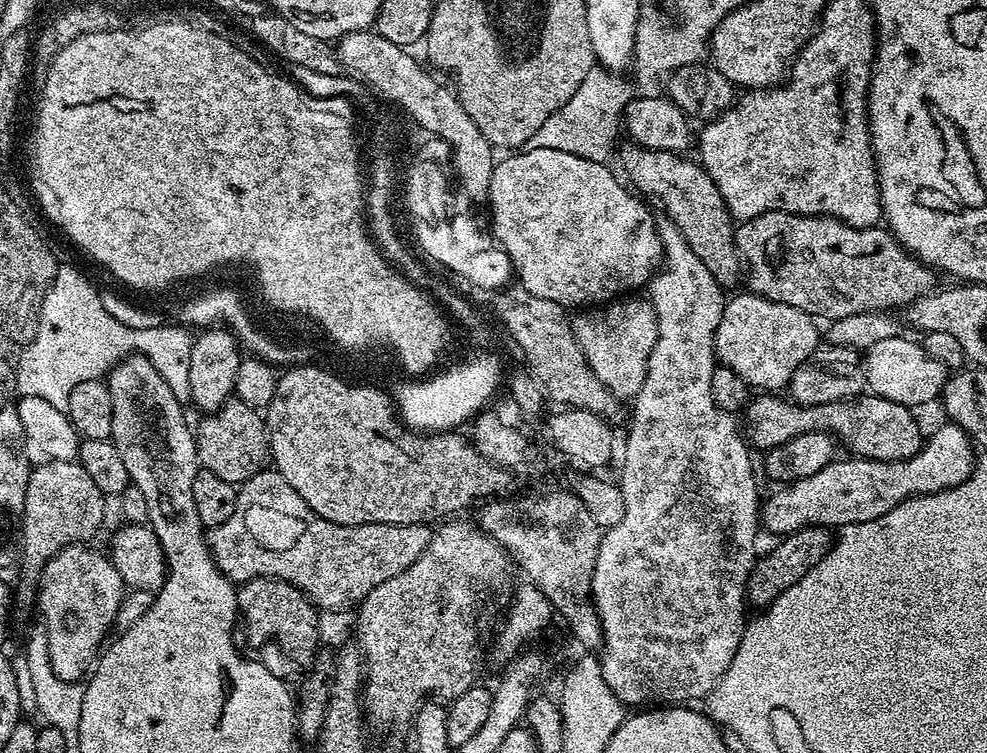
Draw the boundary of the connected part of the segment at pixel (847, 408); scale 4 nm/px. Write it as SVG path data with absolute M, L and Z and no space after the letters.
M760 394L757 398L749 399L743 409L744 424L742 420L742 432L747 443L753 449L767 450L794 438L798 434L807 432L829 432L841 445L845 444L849 448L853 457L862 460L881 460L882 462L894 462L895 460L905 460L920 452L922 435L920 436L920 424L915 420L913 409L906 404L890 402L881 396L871 394L861 394L850 400L839 400L830 402L822 406L800 406L793 404L791 399L780 394Z

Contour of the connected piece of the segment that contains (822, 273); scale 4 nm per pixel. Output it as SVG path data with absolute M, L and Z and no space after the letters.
M767 212L758 214L749 220L741 220L735 225L736 249L742 261L743 271L748 276L747 291L753 296L761 296L763 300L770 302L782 302L786 306L794 306L802 310L808 316L821 318L825 316L825 321L831 322L838 318L850 318L850 314L862 314L863 312L878 312L881 310L892 310L894 306L907 306L920 296L925 296L928 292L937 287L937 273L928 265L922 263L919 258L912 255L904 245L896 241L896 237L888 231L887 227L877 226L874 228L855 228L849 224L843 224L841 220L836 220L832 216L799 216L789 212Z

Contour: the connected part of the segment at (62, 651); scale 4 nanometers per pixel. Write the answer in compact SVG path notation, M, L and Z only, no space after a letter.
M77 543L58 550L46 562L39 580L38 607L44 619L42 627L48 634L50 666L64 680L73 682L79 681L80 675L87 673L97 659L105 643L104 631L115 625L126 595L122 574L118 574L111 559L88 547L92 546Z

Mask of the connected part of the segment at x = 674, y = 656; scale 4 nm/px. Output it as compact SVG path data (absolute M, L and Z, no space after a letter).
M664 218L664 219L661 219L661 220L660 220L660 221L659 221L659 224L658 224L658 231L659 231L659 234L660 234L660 246L661 246L661 249L662 249L662 263L661 263L661 264L660 264L660 265L659 265L659 268L658 268L658 271L657 271L657 272L656 272L656 273L655 273L655 275L653 275L653 277L652 277L652 279L651 279L651 280L649 280L649 281L648 281L648 283L647 283L647 285L646 285L646 291L648 291L648 292L646 292L646 296L647 296L647 299L649 299L649 300L651 300L651 301L652 301L652 309L653 309L653 310L654 310L654 314L655 314L655 315L656 315L656 325L657 325L657 326L658 326L658 338L657 338L657 339L656 339L656 341L655 341L655 342L654 342L654 350L653 350L653 351L652 351L652 353L651 353L651 354L650 354L650 358L649 358L649 359L648 359L648 369L647 369L647 370L646 370L646 378L645 378L645 379L644 379L644 381L643 381L643 382L642 382L642 390L638 390L638 394L637 394L637 395L636 395L636 396L635 396L635 397L634 397L634 399L633 399L633 400L632 400L632 401L631 401L631 404L632 404L632 425L630 425L630 426L629 426L629 428L628 428L628 441L626 441L626 442L625 442L625 444L624 444L624 469L622 469L622 470L621 470L621 472L620 472L620 478L618 478L618 485L619 485L619 488L620 488L620 490L621 490L621 492L622 492L622 497L624 497L624 499L625 499L625 513L624 513L624 515L623 515L623 517L622 517L622 520L621 520L621 521L620 521L620 522L618 522L618 524L617 524L617 525L616 525L616 526L614 526L614 527L613 527L613 528L610 528L610 529L607 529L607 531L605 531L605 532L604 532L604 533L603 533L603 535L601 535L601 537L600 537L600 549L599 549L599 550L598 550L598 558L597 558L597 559L596 559L596 569L595 569L595 570L594 570L594 574L593 574L593 575L592 575L592 602L593 602L593 604L595 604L595 606L596 606L596 613L597 613L597 614L598 614L598 618L599 618L599 619L600 619L600 635L601 635L601 637L602 637L602 651L601 651L601 652L600 652L600 653L599 653L599 656L598 656L598 659L599 659L599 661L600 661L600 669L601 669L601 670L602 670L602 674L603 674L603 675L604 675L604 680L605 680L605 681L606 681L606 682L607 682L607 683L608 683L608 685L609 685L609 686L611 686L611 688L613 688L613 689L614 689L614 691L616 691L616 694L617 694L617 696L619 696L619 697L620 697L620 699L621 699L621 700L623 700L623 701L624 701L624 703L625 703L625 705L628 705L628 706L632 706L632 704L640 704L640 705L636 705L636 706L648 706L648 705L651 705L651 704L652 704L652 703L653 703L653 702L667 702L667 703L668 703L668 704L669 704L669 705L672 705L672 706L684 706L684 705L687 705L687 704L688 704L688 703L689 703L689 702L696 702L696 701L692 701L692 700L700 700L700 699L702 699L702 698L703 698L703 696L704 696L704 699L705 699L705 698L708 698L708 697L711 697L711 694L712 694L712 692L713 692L713 690L715 690L715 689L716 689L716 683L717 683L717 682L718 682L718 681L720 681L720 680L721 680L721 679L723 679L723 677L724 677L724 675L725 675L725 674L726 674L726 670L727 670L727 669L728 669L728 667L729 667L729 666L730 666L730 662L731 662L731 661L732 661L732 659L733 659L733 658L734 658L734 654L735 654L735 653L736 653L736 651L737 651L737 650L738 650L738 646L739 646L739 645L740 645L740 638L741 638L741 636L743 636L743 635L744 635L744 629L745 629L745 627L746 627L746 619L745 619L745 620L744 620L744 608L745 608L745 609L746 609L746 604L745 604L745 601L744 601L744 600L743 600L743 599L741 599L741 597L743 597L743 596L744 596L744 595L745 595L745 592L746 592L746 585L747 585L747 582L748 582L748 576L749 576L749 575L750 575L750 573L751 573L751 572L752 572L752 567L753 567L753 566L754 566L754 565L756 565L756 562L757 562L757 559L758 559L758 551L757 551L757 552L756 552L756 527L757 527L757 528L758 528L758 529L759 529L759 528L760 528L760 527L761 527L761 524L762 524L762 495L761 495L761 496L760 496L760 492L759 492L759 490L758 490L758 489L756 489L756 476L755 476L755 474L754 474L754 473L752 473L752 456L751 456L751 454L752 454L752 455L753 455L753 453L752 453L752 452L751 452L751 451L750 451L750 448L749 448L749 445L748 445L748 444L747 444L747 443L746 443L746 440L745 440L745 437L744 437L744 436L743 436L743 435L742 435L742 432L741 432L741 429L740 429L740 428L739 428L739 427L738 427L738 424L737 424L737 421L736 421L736 424L735 424L735 422L734 422L734 421L732 421L732 420L735 420L735 419L733 419L733 417L732 417L732 416L731 416L731 415L729 415L729 413L726 413L726 412L723 412L723 411L722 411L722 410L721 410L721 409L720 409L720 408L719 408L719 407L718 407L718 406L717 406L717 405L716 405L716 403L715 403L715 402L714 402L714 394L710 394L710 378L711 378L711 377L712 377L712 375L713 375L713 374L714 374L714 370L715 370L715 369L716 369L716 368L717 368L717 367L718 367L718 361L717 361L717 359L716 359L716 349L715 349L715 345L716 345L716 331L717 331L717 330L718 330L718 326L719 326L719 325L720 325L720 323L721 323L721 322L722 322L722 314L723 314L723 313L724 313L724 305L725 305L725 303L726 303L726 295L725 295L725 296L724 296L724 292L725 292L725 289L724 289L724 288L723 288L723 287L722 287L722 286L721 286L721 284L720 284L720 283L719 283L719 282L717 282L717 280L716 280L716 279L715 279L715 278L714 278L714 274L710 274L710 270L706 270L706 266L702 266L702 258L698 258L698 254L694 254L694 250L690 250L690 246L689 246L689 245L688 245L688 243L687 243L687 242L686 242L686 238L685 238L685 237L684 237L684 235L683 235L683 234L681 234L681 232L679 232L679 231L678 231L678 230L677 230L677 229L676 229L676 225L675 225L675 224L673 224L673 223L672 223L672 221L671 221L671 220L669 220L669 219L667 219L667 218Z

